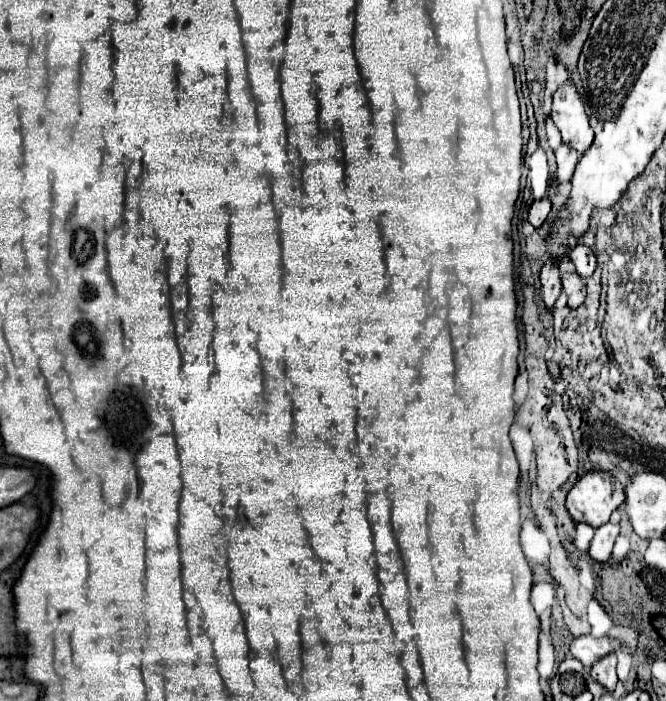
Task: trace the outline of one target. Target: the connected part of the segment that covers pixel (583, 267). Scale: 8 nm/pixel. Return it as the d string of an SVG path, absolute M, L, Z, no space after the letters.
M578 243L578 245L572 247L570 259L574 261L576 271L578 271L582 277L590 277L590 275L594 273L594 269L596 269L596 255L594 255L594 251L592 251L588 245L584 245L584 243Z

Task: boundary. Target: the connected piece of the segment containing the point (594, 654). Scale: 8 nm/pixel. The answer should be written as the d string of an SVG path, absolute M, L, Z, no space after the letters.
M580 635L580 637L576 637L576 639L572 641L572 645L570 645L570 653L572 653L584 667L594 665L602 655L612 653L612 651L616 651L616 649L618 649L618 643L614 643L612 639L608 639L608 637L596 639L596 637L592 637L592 635Z

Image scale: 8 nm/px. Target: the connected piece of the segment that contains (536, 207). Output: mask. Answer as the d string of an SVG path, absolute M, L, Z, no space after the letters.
M548 197L534 201L534 203L530 205L530 211L528 211L528 221L530 221L534 227L540 227L540 225L546 221L550 209L552 209L552 203L550 203Z

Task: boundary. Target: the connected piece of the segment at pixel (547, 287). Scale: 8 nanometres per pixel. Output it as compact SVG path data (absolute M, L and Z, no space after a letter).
M550 257L546 261L546 265L544 265L544 269L540 271L540 285L542 285L540 291L542 291L544 303L552 311L554 309L554 301L556 301L556 297L562 291L562 285L560 285L560 265L558 263L550 263Z

